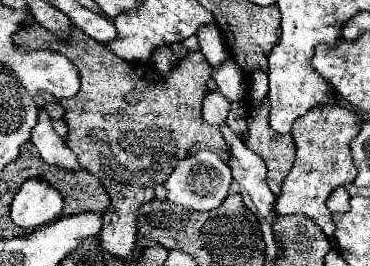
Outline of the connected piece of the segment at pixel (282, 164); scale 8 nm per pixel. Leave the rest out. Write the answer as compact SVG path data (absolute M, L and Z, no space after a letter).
M269 100L261 106L247 106L247 124L249 136L247 146L261 156L267 166L267 184L275 196L281 192L281 184L289 174L295 160L295 144L291 136L277 134L269 126Z

